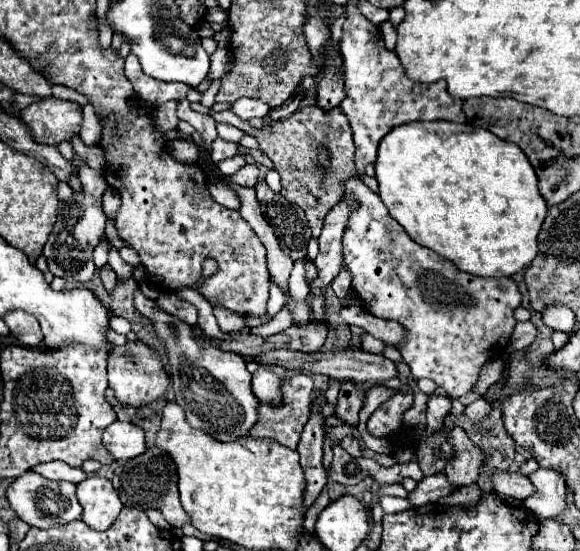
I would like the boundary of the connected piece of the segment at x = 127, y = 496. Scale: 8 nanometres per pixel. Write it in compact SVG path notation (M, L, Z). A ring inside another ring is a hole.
M149 447L143 455L121 463L115 469L113 487L117 489L117 493L119 493L125 507L137 507L141 511L159 509L165 515L165 519L169 521L169 525L173 525L173 527L181 527L181 525L189 523L189 517L187 517L187 513L183 511L183 507L179 503L175 463L159 447Z

